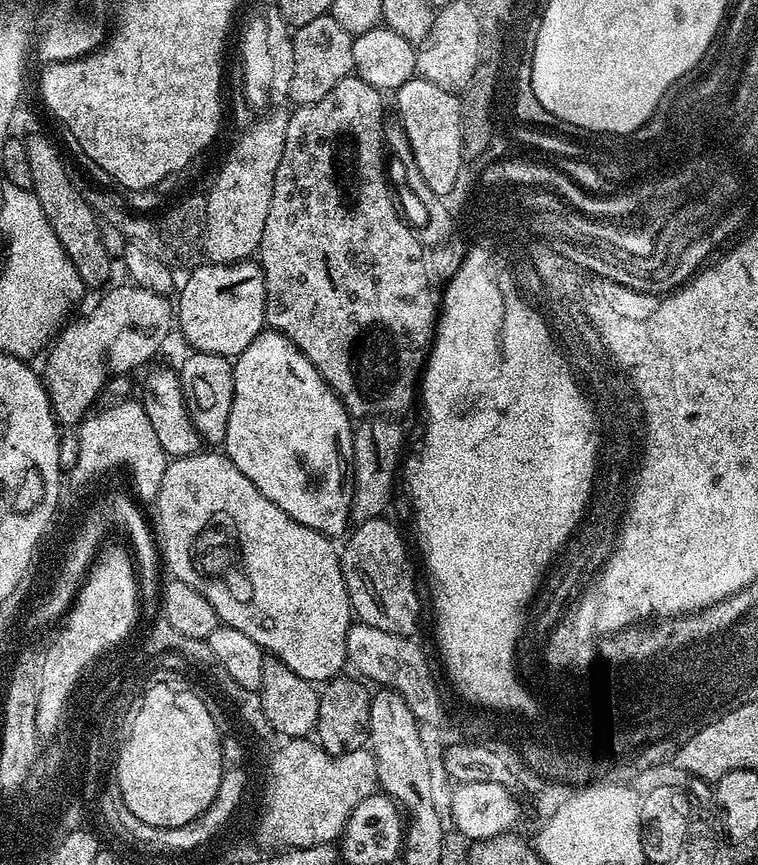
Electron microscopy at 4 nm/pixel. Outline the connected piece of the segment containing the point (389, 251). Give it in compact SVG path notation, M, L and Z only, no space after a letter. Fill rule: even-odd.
M353 74L342 78L322 102L299 105L289 115L288 129L282 162L274 174L274 190L270 202L270 214L266 218L266 230L262 234L258 263L264 269L264 285L268 291L268 311L266 324L269 329L283 332L304 352L304 356L324 375L325 380L344 394L347 388L357 384L368 396L346 396L345 408L356 418L368 418L373 414L396 414L404 412L418 396L418 381L422 376L434 333L438 323L438 313L442 308L442 288L438 283L433 265L428 265L428 252L417 230L402 215L394 192L388 189L388 176L384 173L384 100L381 89L370 86L365 80Z

